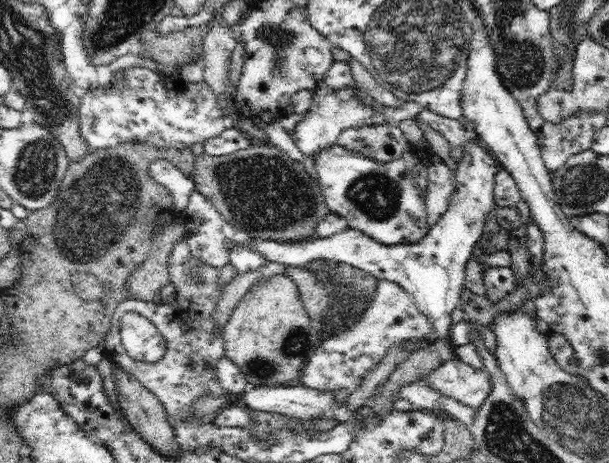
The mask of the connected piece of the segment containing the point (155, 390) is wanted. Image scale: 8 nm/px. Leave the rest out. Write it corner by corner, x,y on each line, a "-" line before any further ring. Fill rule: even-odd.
186,236
173,244
171,256
168,260
170,282
174,284
177,291
175,300
165,304
154,304
154,301
141,299
123,300
117,305
112,314
112,323
107,334
104,336
104,343
107,350
107,357
114,364
121,367
127,374
134,376
139,384
153,393
165,407
167,420
173,425
179,420
185,420
192,411
191,406
197,398
211,394
211,396
226,396
227,405
240,403
235,394
225,391
215,373
217,362
225,356
224,338
215,333
215,321
213,312
223,292
223,285
219,283
218,267
201,265
198,270
201,284
189,282
189,259
190,252
-
129,311
141,313
148,318
161,332
166,340
166,351
164,355
154,363
141,361
127,354
122,345
120,337
120,318
-
187,324
192,324
192,329
185,329

